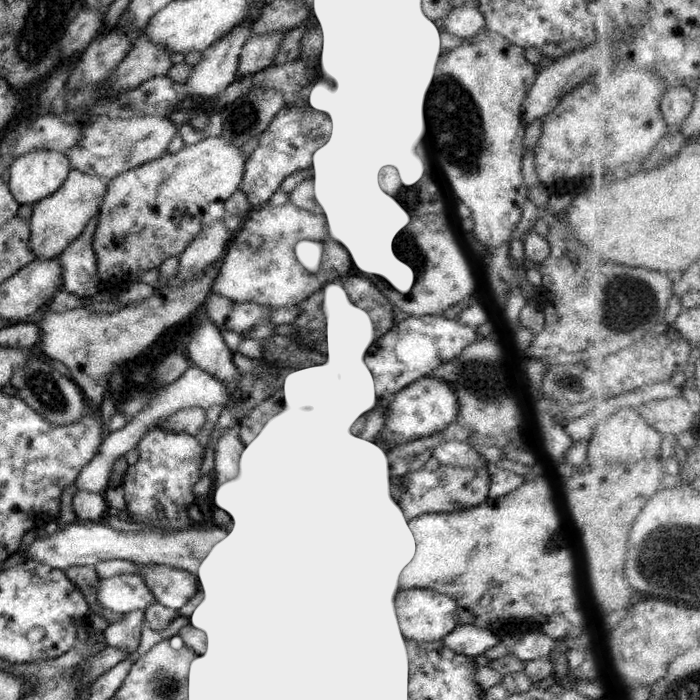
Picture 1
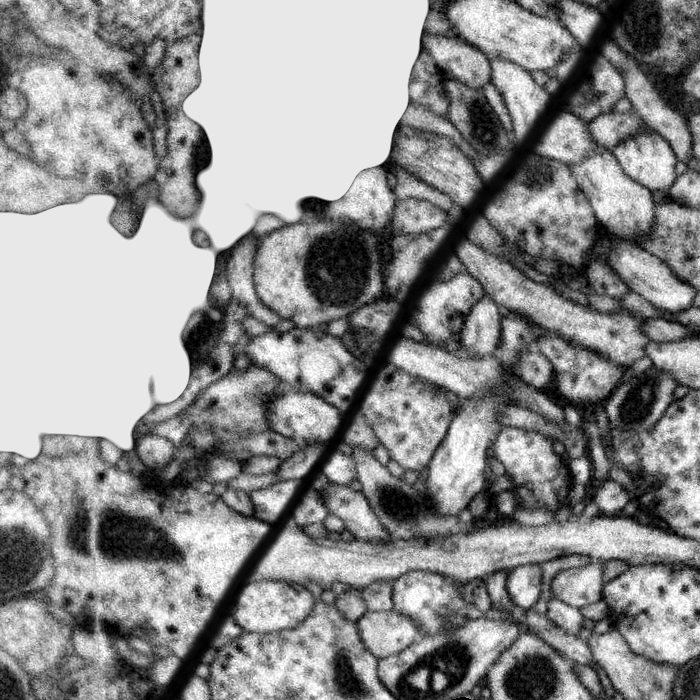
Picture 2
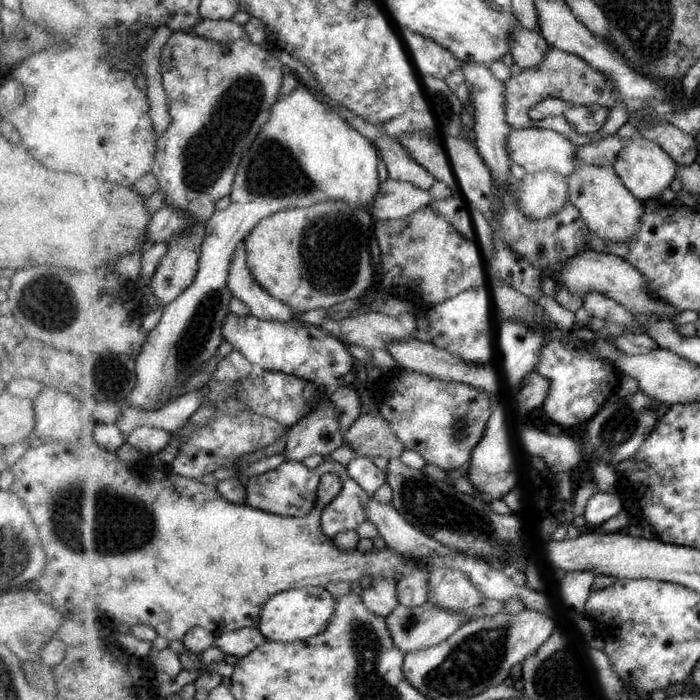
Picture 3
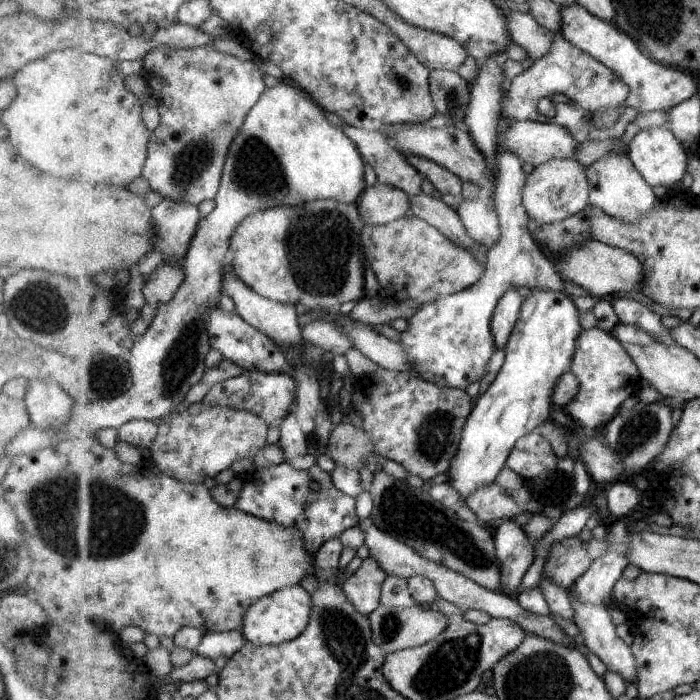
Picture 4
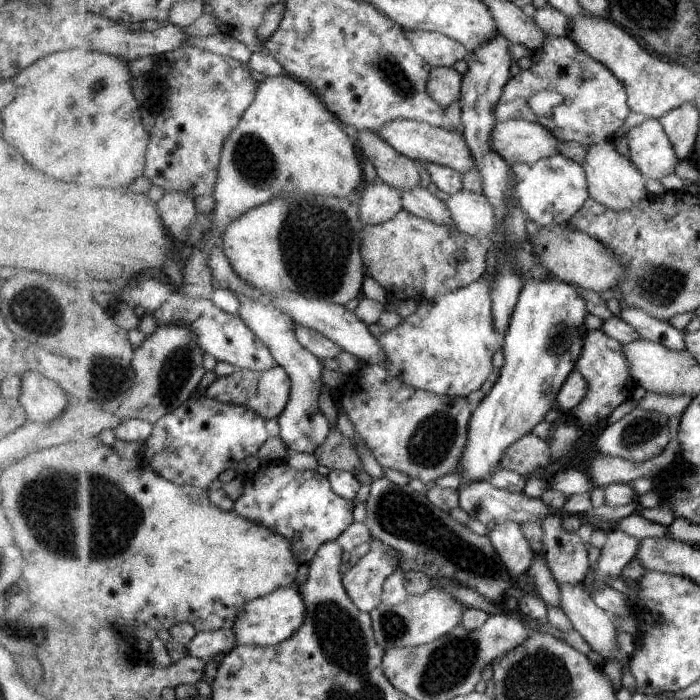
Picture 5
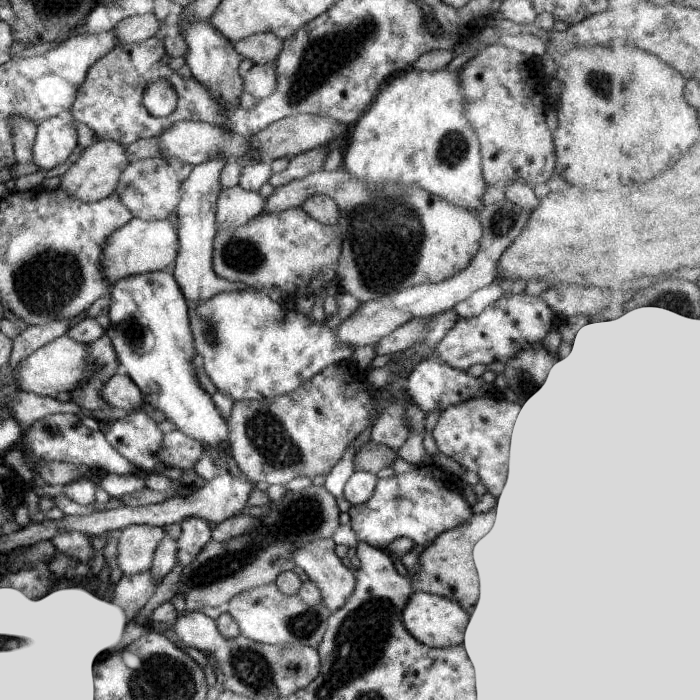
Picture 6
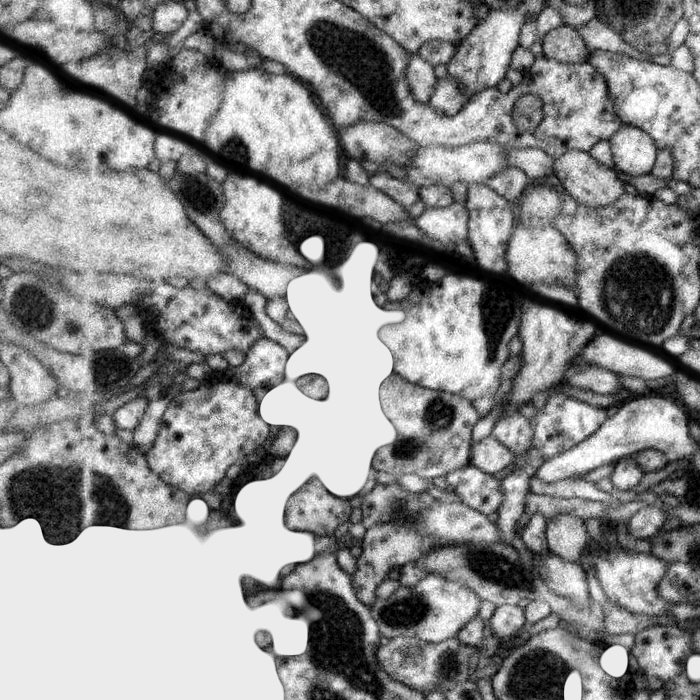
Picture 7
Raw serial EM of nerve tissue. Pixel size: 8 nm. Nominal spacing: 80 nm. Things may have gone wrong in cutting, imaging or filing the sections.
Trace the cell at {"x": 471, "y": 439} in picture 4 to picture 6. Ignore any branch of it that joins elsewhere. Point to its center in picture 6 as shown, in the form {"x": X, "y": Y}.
{"x": 148, "y": 327}

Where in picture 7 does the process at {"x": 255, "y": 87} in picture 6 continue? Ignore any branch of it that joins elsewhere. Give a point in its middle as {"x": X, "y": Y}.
{"x": 420, "y": 72}

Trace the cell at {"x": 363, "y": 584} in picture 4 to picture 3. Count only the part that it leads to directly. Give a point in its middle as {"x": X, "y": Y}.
{"x": 382, "y": 594}

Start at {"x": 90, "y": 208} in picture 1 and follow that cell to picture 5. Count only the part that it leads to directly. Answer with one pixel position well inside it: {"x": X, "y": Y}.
{"x": 614, "y": 180}

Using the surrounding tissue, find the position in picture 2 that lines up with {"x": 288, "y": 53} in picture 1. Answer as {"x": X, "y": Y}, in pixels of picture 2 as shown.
{"x": 444, "y": 69}

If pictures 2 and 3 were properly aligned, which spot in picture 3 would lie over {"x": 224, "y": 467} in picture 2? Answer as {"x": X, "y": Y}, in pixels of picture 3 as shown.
{"x": 219, "y": 457}

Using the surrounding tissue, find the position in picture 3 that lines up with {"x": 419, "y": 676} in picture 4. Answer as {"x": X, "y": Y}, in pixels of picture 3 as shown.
{"x": 441, "y": 669}

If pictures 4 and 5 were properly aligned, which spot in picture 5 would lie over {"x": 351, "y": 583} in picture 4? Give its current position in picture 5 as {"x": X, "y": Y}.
{"x": 351, "y": 583}

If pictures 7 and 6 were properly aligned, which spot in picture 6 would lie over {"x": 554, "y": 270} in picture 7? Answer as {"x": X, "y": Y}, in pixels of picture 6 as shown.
{"x": 136, "y": 254}

